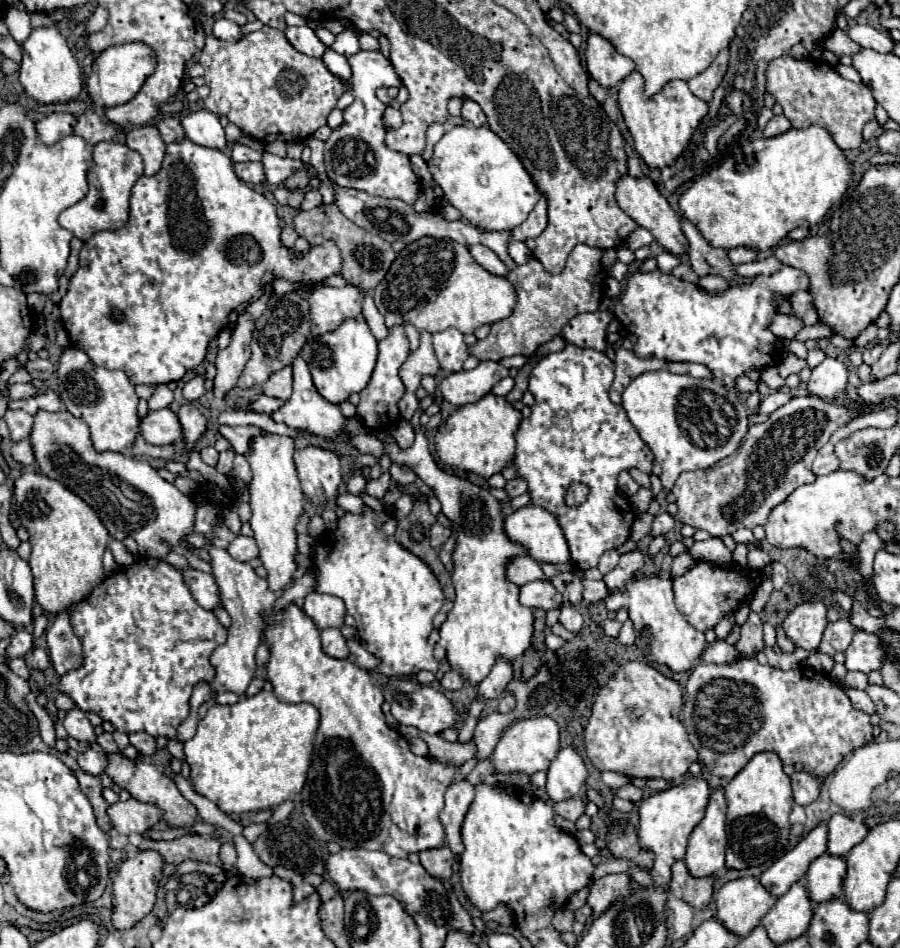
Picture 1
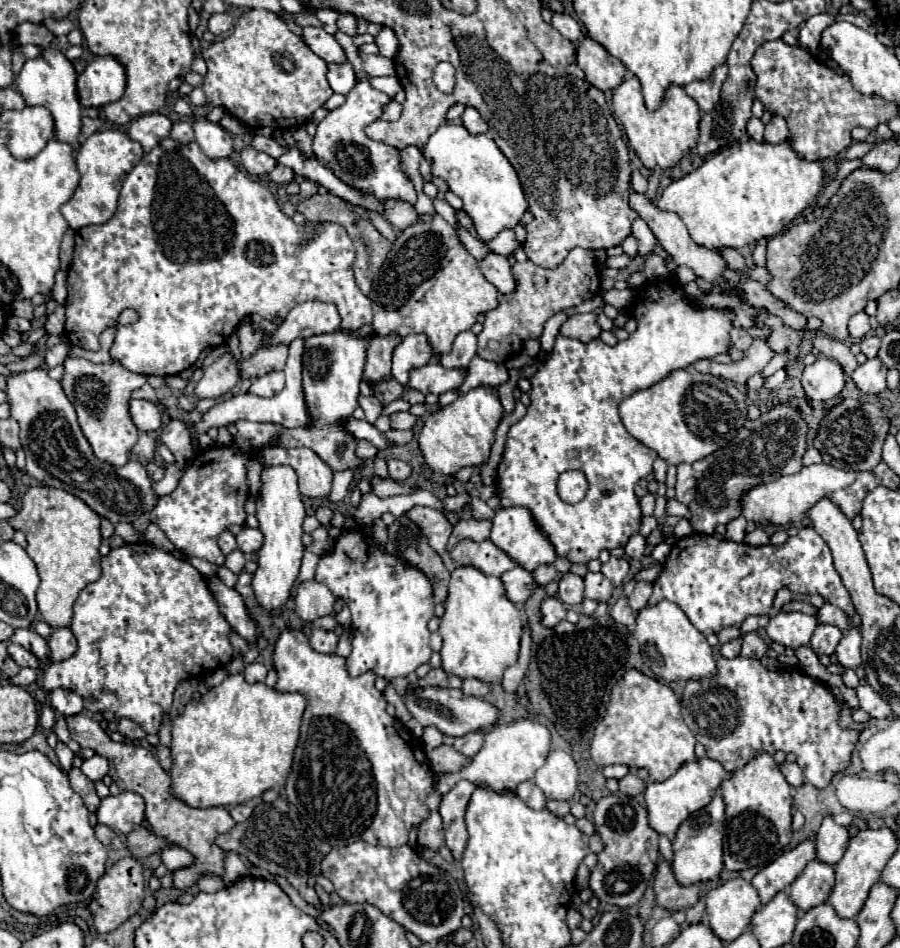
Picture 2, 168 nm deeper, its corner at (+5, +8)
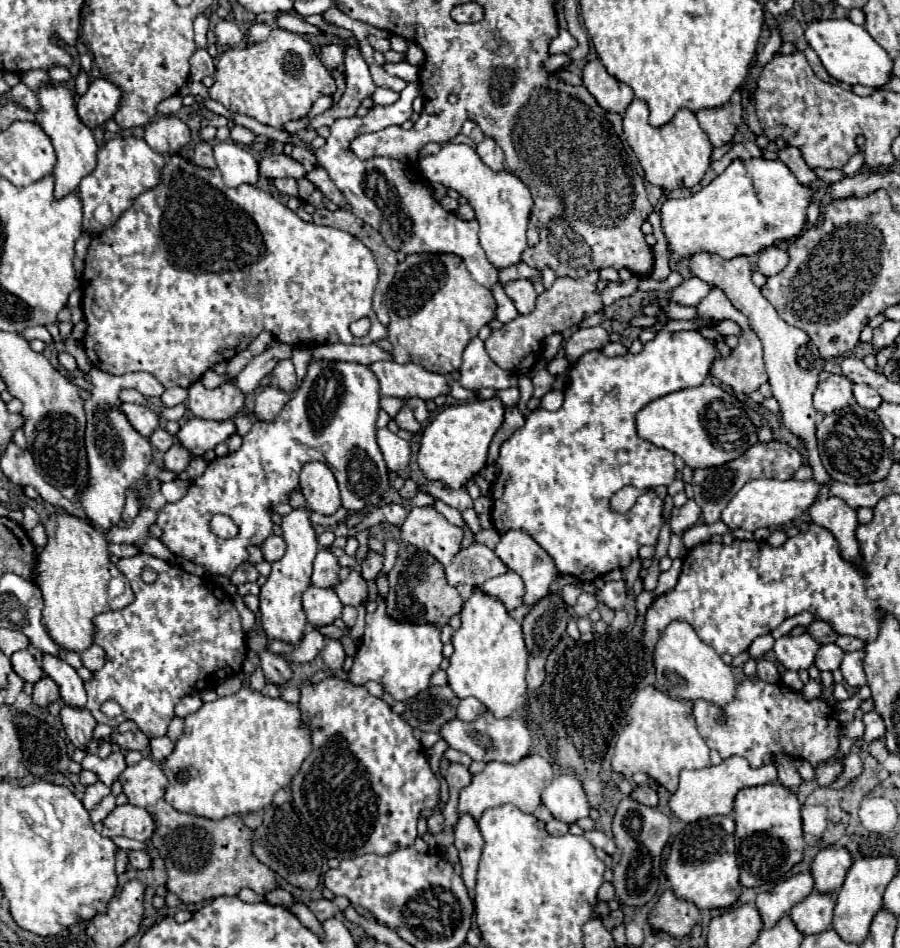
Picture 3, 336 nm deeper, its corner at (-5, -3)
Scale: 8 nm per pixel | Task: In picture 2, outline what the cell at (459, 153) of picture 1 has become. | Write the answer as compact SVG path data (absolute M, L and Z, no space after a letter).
M442 124L430 136L424 156L430 156L432 174L440 176L450 192L462 198L464 212L472 218L474 228L484 242L490 242L500 230L516 226L526 212L528 202L518 174L488 134L472 134L462 124Z

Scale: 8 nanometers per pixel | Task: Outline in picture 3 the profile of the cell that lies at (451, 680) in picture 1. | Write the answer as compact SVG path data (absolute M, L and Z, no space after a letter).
M448 685L428 687L426 691L406 701L402 717L414 729L440 733L442 725L456 717L456 703L458 699Z

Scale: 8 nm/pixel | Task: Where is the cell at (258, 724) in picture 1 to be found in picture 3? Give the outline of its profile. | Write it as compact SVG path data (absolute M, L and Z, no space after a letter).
M246 685L228 697L218 697L212 703L204 703L194 715L184 719L184 735L176 741L174 751L164 759L168 787L164 799L182 813L192 813L208 819L224 819L228 815L244 815L264 809L272 803L272 797L282 787L290 785L292 777L300 769L300 763L308 757L308 727L302 725L300 709L284 699L264 697Z

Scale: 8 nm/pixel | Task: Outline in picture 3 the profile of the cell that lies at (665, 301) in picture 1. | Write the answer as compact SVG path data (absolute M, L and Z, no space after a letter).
M660 331L652 341L648 341L644 345L644 349L638 353L638 355L632 355L632 353L626 353L622 357L606 357L602 351L590 351L586 353L584 357L580 357L572 367L570 367L570 383L564 391L564 405L558 409L558 411L546 411L546 409L534 409L526 415L526 423L516 429L510 439L506 439L500 447L500 457L498 457L498 477L496 481L492 483L492 523L494 527L500 531L500 533L506 533L510 529L522 529L526 531L554 561L558 573L562 575L574 575L578 577L580 581L594 581L596 577L602 577L606 573L610 573L612 569L618 569L618 567L626 567L630 565L632 559L638 557L638 549L642 545L656 545L658 543L658 535L660 535L660 529L666 521L664 517L664 501L656 495L640 495L636 505L628 511L628 513L616 513L614 509L610 509L610 497L620 491L622 487L626 485L634 485L636 489L650 489L654 491L654 487L658 485L670 485L674 481L674 475L676 475L676 467L674 467L674 453L670 453L668 449L662 449L662 447L656 447L654 443L638 437L636 433L636 413L648 405L650 401L658 399L658 397L664 397L672 391L680 391L680 389L686 389L686 387L698 387L704 383L704 379L708 377L710 373L710 367L712 363L720 357L720 353L716 351L716 347L712 345L710 339L704 339L698 331L678 331L678 333L666 333L666 331Z

